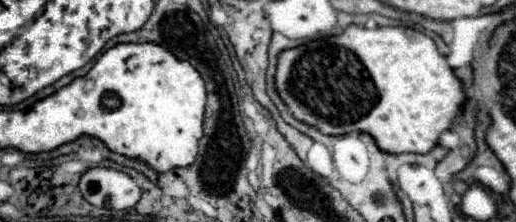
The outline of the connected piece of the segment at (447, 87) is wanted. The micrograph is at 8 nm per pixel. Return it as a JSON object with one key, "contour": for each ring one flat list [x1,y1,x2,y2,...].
{"contour":[[347,26,341,34,337,36,327,36,327,38,319,38,319,40,309,40,297,48,289,48,289,50,283,50,279,52,279,58,277,58,277,72,275,72,275,88,277,88,277,94,279,98,285,102,285,106,289,108,289,112,293,114,295,120,299,122,305,122,313,128,317,128,319,132,323,134,329,134,329,136,341,136,341,134,349,134,353,130,359,130,359,132,365,132,369,136,373,136,373,140,377,142,379,150,383,152,389,152,389,154,401,154,401,152,417,152,417,154,427,154,439,140,439,136,451,128,451,122,453,118,459,114,463,102,465,102,465,94,463,94,463,86,461,82,455,78,451,66,447,64,445,56,439,54,439,50,435,48,435,42,425,36,423,32,417,32,413,28,373,28,373,30,367,30,367,28,361,28,361,26]]}

